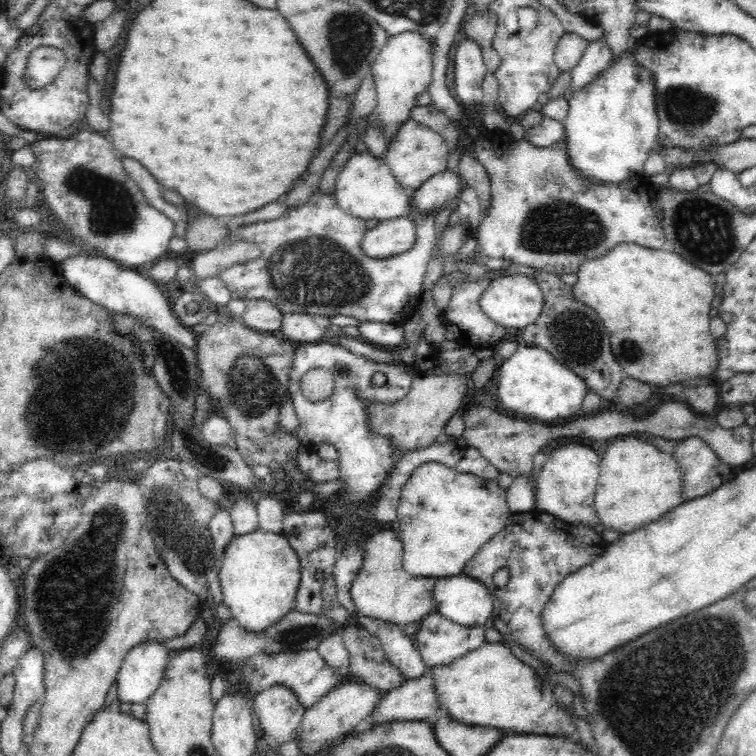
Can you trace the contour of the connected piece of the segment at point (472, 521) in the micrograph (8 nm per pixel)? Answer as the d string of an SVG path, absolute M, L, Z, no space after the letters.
M425 463L419 467L402 488L396 510L403 542L403 565L415 577L442 578L462 575L466 562L478 552L498 531L504 528L513 512L506 502L506 489L496 481L458 472L439 463Z

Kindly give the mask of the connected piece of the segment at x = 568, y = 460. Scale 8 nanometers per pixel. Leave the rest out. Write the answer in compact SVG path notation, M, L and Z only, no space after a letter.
M586 445L562 446L548 454L548 461L538 470L538 492L534 492L533 508L546 512L564 523L579 522L584 526L600 523L595 509L595 488L600 476L601 458Z

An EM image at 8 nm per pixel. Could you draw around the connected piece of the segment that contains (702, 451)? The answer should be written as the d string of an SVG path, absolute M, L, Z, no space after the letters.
M688 436L685 439L677 440L675 447L671 456L678 462L682 473L681 495L683 499L692 500L692 498L704 496L734 478L730 465L723 463L701 438Z

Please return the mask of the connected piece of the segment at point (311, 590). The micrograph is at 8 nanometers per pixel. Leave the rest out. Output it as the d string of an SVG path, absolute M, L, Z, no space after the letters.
M295 510L283 518L283 534L300 559L300 583L298 592L296 592L296 600L294 600L294 609L306 614L322 614L324 612L322 586L326 579L333 574L337 561L336 532L328 525L328 518L326 518L324 510L306 512Z

